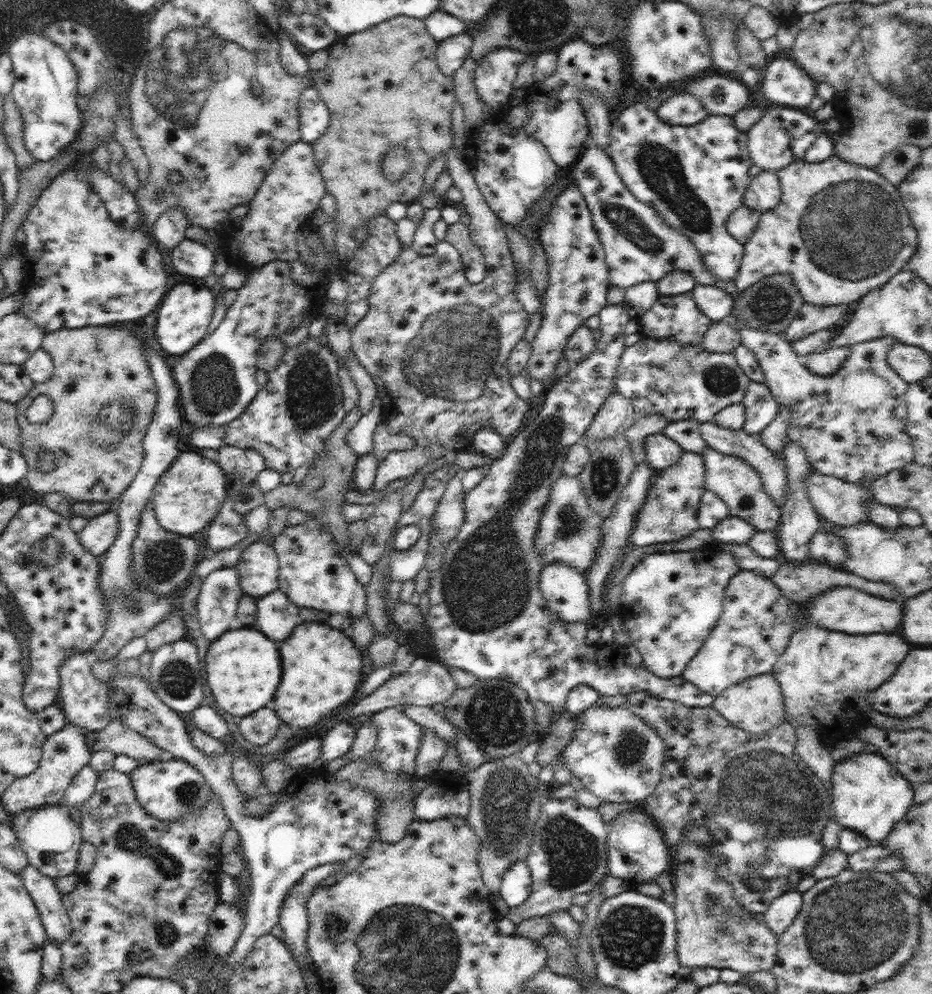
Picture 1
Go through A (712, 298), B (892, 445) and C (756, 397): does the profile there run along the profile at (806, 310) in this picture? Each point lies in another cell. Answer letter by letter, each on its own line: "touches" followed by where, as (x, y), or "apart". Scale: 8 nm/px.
A: apart
B: touches (786, 339)
C: apart

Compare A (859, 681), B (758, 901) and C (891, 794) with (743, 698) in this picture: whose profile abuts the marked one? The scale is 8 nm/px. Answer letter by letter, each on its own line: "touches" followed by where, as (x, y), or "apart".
A: touches (781, 692)
B: touches (744, 729)
C: apart

